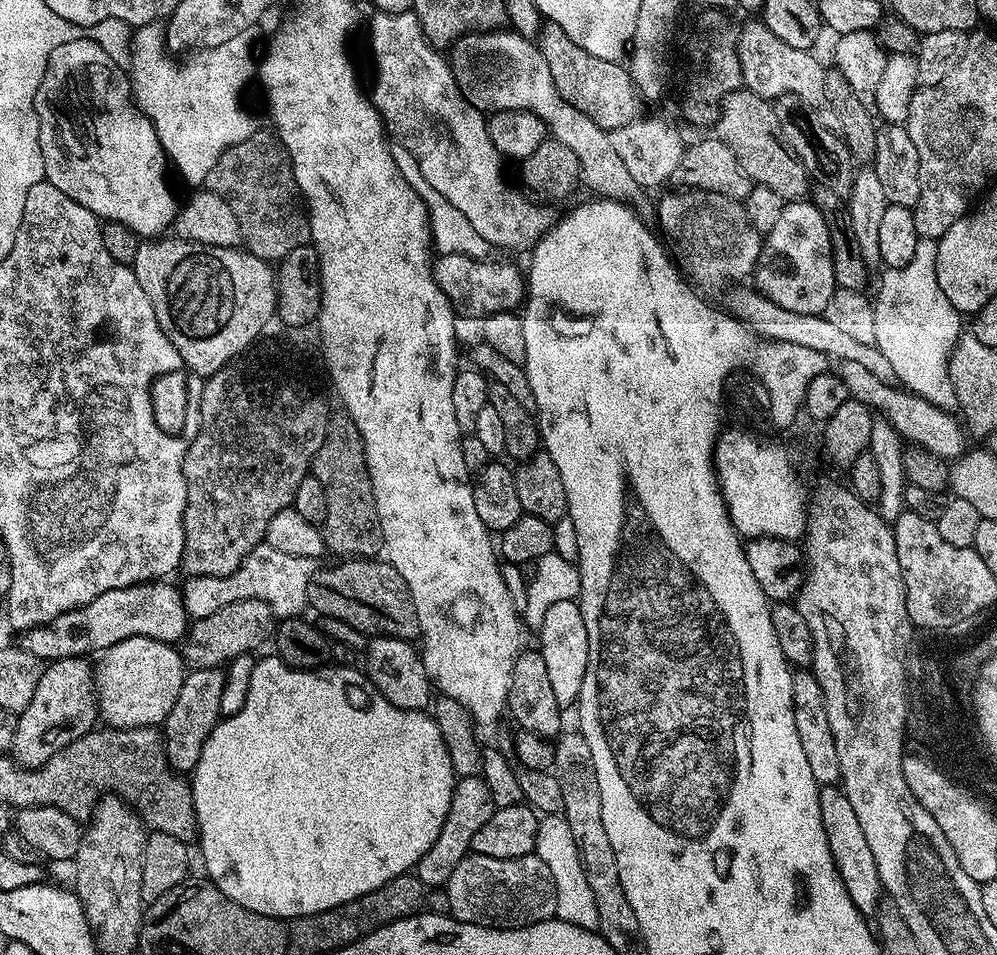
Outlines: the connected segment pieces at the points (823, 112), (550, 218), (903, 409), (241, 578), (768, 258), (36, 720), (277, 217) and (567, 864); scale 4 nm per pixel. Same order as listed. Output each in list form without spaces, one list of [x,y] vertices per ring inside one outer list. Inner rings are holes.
[[[756,20],[739,29],[737,52],[740,56],[741,81],[747,91],[769,102],[778,97],[796,96],[823,128],[839,131],[837,114],[826,98],[825,65],[822,66],[809,49],[787,45],[771,33],[762,20]]]
[[[377,11],[372,25],[368,28],[368,44],[372,47],[372,64],[376,67],[376,77],[372,80],[370,99],[376,113],[384,121],[387,135],[397,140],[416,159],[416,168],[427,187],[447,207],[458,210],[472,226],[486,238],[493,249],[531,249],[556,223],[558,212],[552,208],[530,204],[519,187],[511,188],[504,181],[504,168],[500,151],[490,142],[488,121],[485,113],[460,95],[460,87],[452,77],[449,61],[439,56],[437,49],[424,37],[422,26],[415,11]]]
[[[839,361],[838,374],[846,386],[849,397],[862,402],[867,408],[871,408],[873,413],[888,420],[897,435],[907,443],[909,440],[909,445],[924,449],[925,452],[939,457],[944,462],[955,461],[965,451],[966,432],[961,421],[953,413],[943,412],[938,406],[926,402],[922,397],[915,396],[913,392],[903,387],[895,386],[893,383],[886,384],[874,378],[874,375],[870,374],[860,363]]]
[[[267,542],[259,544],[234,570],[225,576],[193,576],[182,584],[184,608],[192,620],[210,618],[214,610],[230,606],[239,600],[261,600],[270,606],[273,617],[287,618],[300,616],[303,608],[309,607],[308,587],[310,578],[315,574],[318,561],[314,558],[298,558],[294,554],[282,554]]]
[[[801,198],[785,203],[782,214],[778,214],[778,222],[763,233],[755,280],[755,291],[782,306],[782,310],[794,310],[794,314],[807,316],[818,316],[826,310],[837,289],[830,232],[824,215],[811,199]]]
[[[71,656],[53,660],[45,667],[38,690],[30,698],[30,706],[16,718],[10,755],[23,768],[37,768],[42,762],[50,762],[58,750],[93,731],[92,723],[98,720],[98,693],[94,668],[88,662],[85,657]]]
[[[257,131],[250,138],[230,146],[222,154],[222,158],[218,158],[217,168],[210,170],[206,184],[211,191],[218,192],[220,197],[228,201],[230,210],[234,210],[234,218],[238,218],[243,247],[258,258],[279,262],[286,254],[290,254],[290,250],[298,250],[303,244],[309,243],[312,231],[308,225],[307,207],[295,183],[289,182],[285,176],[292,167],[292,159],[288,157],[288,151],[279,139],[271,131],[268,132]]]
[[[544,814],[540,816],[534,854],[538,858],[542,858],[542,862],[546,862],[546,866],[550,866],[550,878],[554,878],[555,919],[565,920],[574,926],[599,929],[598,906],[594,902],[594,890],[590,890],[590,882],[586,882],[586,874],[580,861],[578,846],[574,842],[574,834],[570,834],[570,826],[564,821],[563,815]]]

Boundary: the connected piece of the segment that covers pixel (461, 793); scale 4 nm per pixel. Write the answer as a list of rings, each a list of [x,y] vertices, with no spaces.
[[[483,775],[459,777],[450,798],[446,822],[438,838],[434,838],[434,846],[430,846],[430,850],[426,850],[426,854],[422,854],[422,858],[417,862],[414,875],[428,888],[447,885],[450,874],[454,874],[454,866],[458,866],[458,862],[462,862],[462,858],[469,855],[474,834],[478,834],[479,828],[490,822],[493,811],[490,790],[486,790]]]

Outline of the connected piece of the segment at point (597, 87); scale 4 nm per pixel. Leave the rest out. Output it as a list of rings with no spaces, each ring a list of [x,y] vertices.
[[[551,22],[541,23],[538,47],[546,58],[546,66],[550,66],[550,78],[554,78],[558,94],[562,94],[562,98],[570,102],[574,110],[582,110],[586,118],[598,122],[598,126],[605,130],[626,126],[626,122],[640,119],[642,97],[632,83],[631,71],[623,63],[594,58],[594,54],[582,50],[582,46],[571,40],[562,26]]]

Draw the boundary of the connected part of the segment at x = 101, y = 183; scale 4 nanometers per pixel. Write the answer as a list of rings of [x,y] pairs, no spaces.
[[[69,38],[62,46],[58,46],[54,50],[54,54],[50,54],[50,62],[46,66],[46,74],[38,86],[34,107],[40,123],[40,149],[44,159],[44,180],[47,183],[58,186],[58,190],[62,190],[62,194],[66,194],[66,198],[74,198],[74,202],[86,206],[86,210],[93,212],[101,221],[126,226],[130,230],[134,230],[141,238],[159,237],[163,233],[160,232],[163,228],[171,229],[173,227],[178,211],[178,199],[176,200],[175,194],[172,193],[172,188],[168,185],[168,176],[164,173],[164,164],[166,168],[164,147],[162,142],[158,142],[158,134],[154,130],[154,126],[132,99],[132,81],[129,73],[125,69],[123,72],[116,65],[115,58],[102,45],[95,44],[92,40]]]

